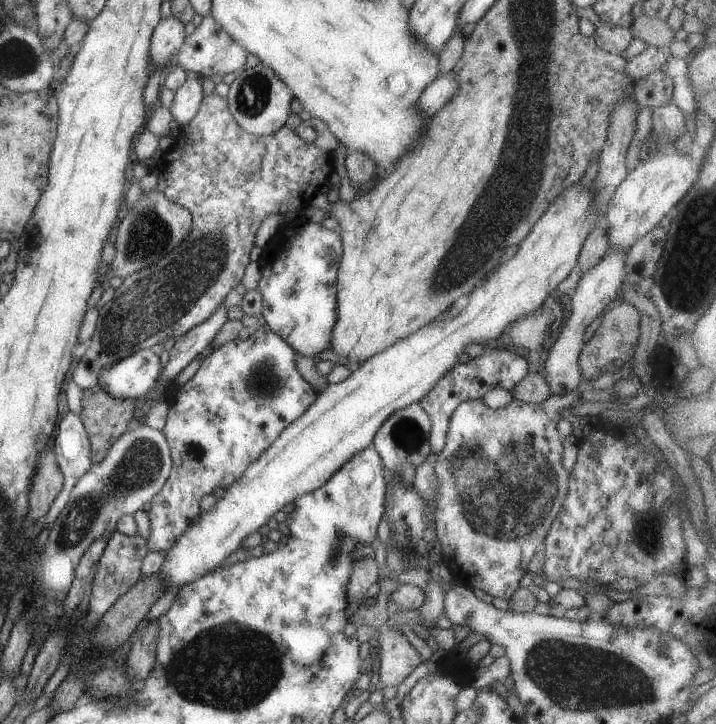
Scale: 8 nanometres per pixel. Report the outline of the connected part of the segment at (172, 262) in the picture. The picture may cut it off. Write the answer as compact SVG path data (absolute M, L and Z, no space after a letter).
M216 92L202 99L196 116L193 116L192 120L188 121L188 124L182 126L180 132L178 132L175 137L172 148L162 154L161 159L158 161L158 165L159 167L157 170L160 173L160 180L155 184L154 188L163 191L164 196L169 198L172 202L185 206L192 213L193 227L189 235L176 246L174 250L171 250L166 256L163 256L156 264L140 269L130 276L127 276L123 284L115 290L112 300L108 300L108 302L100 308L96 330L88 342L88 348L85 354L78 361L78 366L76 366L72 373L72 380L74 380L84 391L92 385L96 385L100 372L107 366L114 364L117 360L134 354L138 349L148 349L154 346L154 344L163 343L165 340L168 340L168 338L178 338L186 334L186 331L206 321L216 308L219 307L219 304L225 300L226 296L228 296L228 292L241 283L246 267L250 262L250 250L255 246L256 233L262 226L264 220L271 214L278 213L286 215L288 212L293 212L295 209L302 210L303 208L311 206L312 200L314 200L316 194L319 193L319 189L322 188L324 184L329 184L330 171L332 170L331 154L317 146L306 144L297 135L297 132L288 128L287 125L279 128L275 133L266 136L255 135L243 129L232 116L228 108L227 98L219 96Z

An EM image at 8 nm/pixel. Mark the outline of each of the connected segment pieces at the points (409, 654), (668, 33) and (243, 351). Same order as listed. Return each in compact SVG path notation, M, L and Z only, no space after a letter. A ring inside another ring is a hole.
M385 623L377 628L377 631L379 635L376 640L381 646L378 686L385 687L392 694L408 674L423 661L400 629L394 630Z
M643 14L633 19L630 29L633 38L642 39L649 47L665 47L674 41L674 33L665 19L650 18Z
M268 325L252 331L246 340L228 341L202 361L197 372L180 386L177 399L169 406L163 429L171 448L172 468L160 492L146 508L152 530L147 545L152 551L167 550L201 514L200 501L216 488L228 488L242 478L244 471L278 438L278 435L316 400L318 391L296 369L296 351Z

